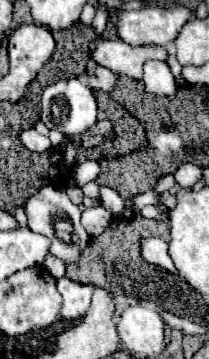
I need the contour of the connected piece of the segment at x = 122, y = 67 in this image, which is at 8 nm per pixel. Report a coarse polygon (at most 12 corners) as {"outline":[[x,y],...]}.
{"outline":[[99,40],[91,58],[119,76],[143,78],[147,60],[167,62],[165,48]]}

